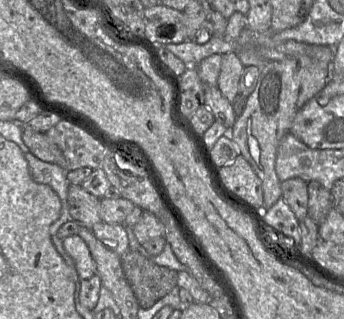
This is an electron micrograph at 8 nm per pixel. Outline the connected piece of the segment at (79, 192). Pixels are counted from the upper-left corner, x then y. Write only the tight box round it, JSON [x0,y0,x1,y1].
[68,184,101,229]

